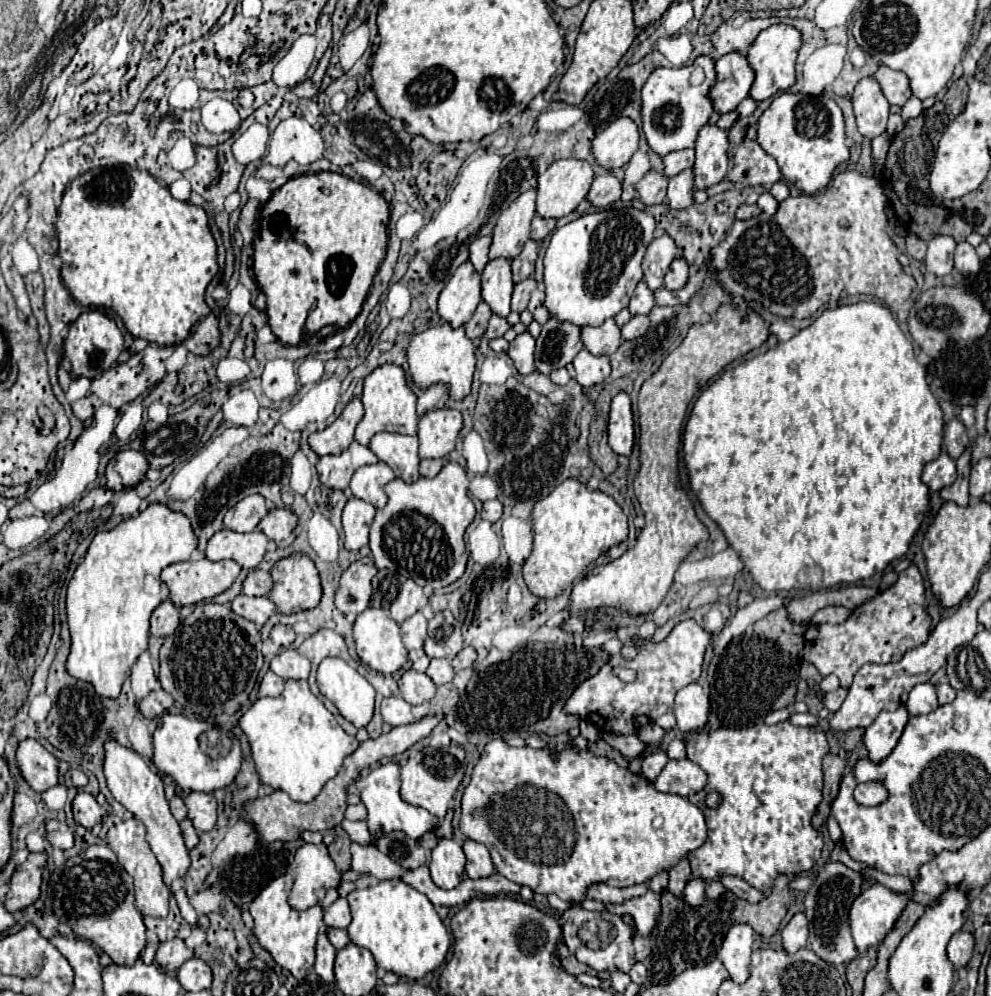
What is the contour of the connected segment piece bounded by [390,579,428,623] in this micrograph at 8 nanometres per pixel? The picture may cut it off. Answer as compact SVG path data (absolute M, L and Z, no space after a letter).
M408 579L402 587L398 597L392 601L390 605L390 617L396 623L402 623L404 619L408 619L410 615L414 615L416 611L420 611L424 605L428 603L428 597L424 595L422 587L418 583L414 583L412 579Z

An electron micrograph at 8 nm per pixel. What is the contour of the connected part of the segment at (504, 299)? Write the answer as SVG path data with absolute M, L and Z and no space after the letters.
M492 259L482 271L482 299L500 317L508 317L512 299L512 269L510 259Z

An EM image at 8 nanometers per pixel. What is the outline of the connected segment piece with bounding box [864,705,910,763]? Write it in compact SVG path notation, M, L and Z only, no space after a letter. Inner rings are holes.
M898 707L896 711L882 711L874 723L864 733L864 745L868 747L868 757L878 763L890 755L896 747L906 723L908 723L906 707Z

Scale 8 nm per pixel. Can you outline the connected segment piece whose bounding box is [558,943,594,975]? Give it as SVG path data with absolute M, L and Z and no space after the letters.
M564 943L558 945L558 953L560 953L560 959L562 959L562 967L564 967L568 973L572 973L572 975L594 973L590 967L586 967L584 963L580 963L580 961L570 953L570 949L568 949Z

